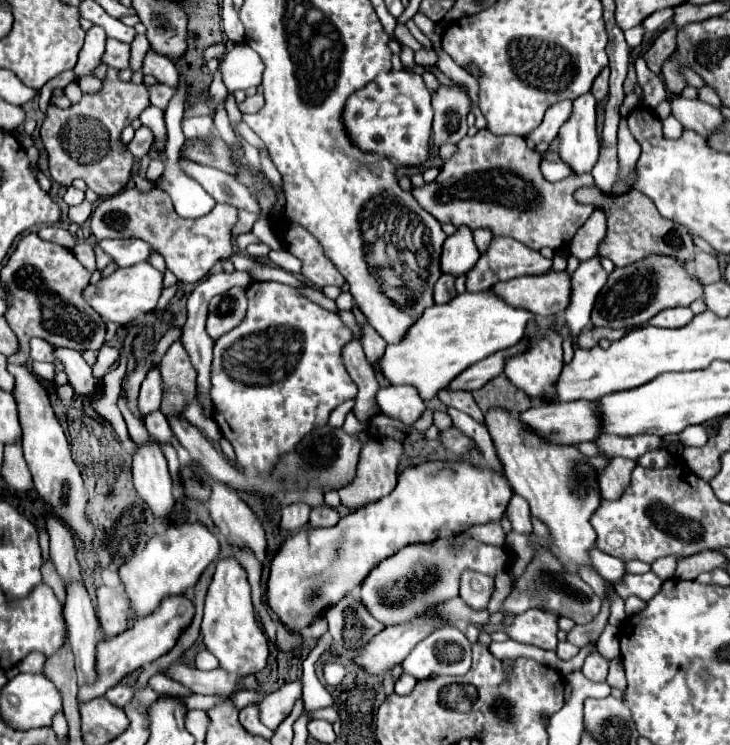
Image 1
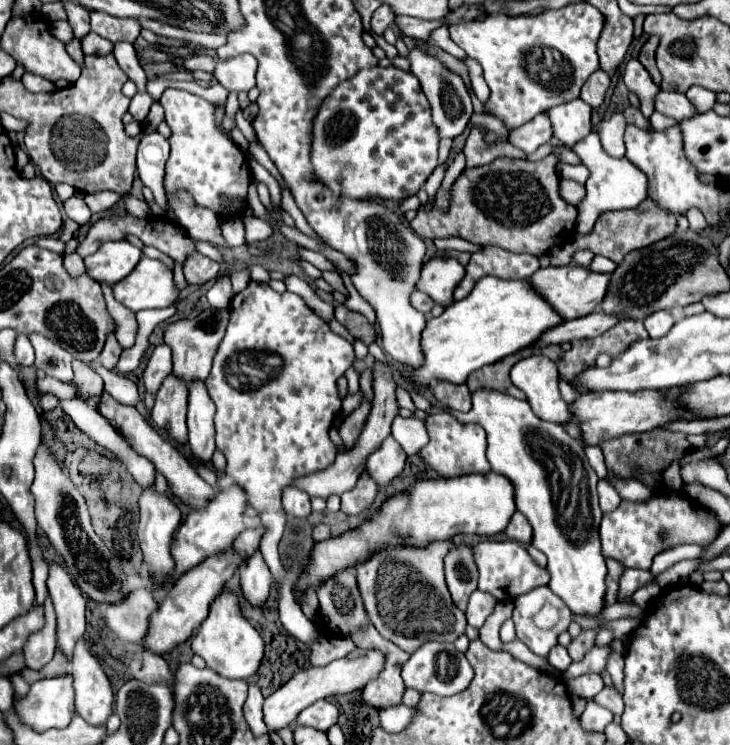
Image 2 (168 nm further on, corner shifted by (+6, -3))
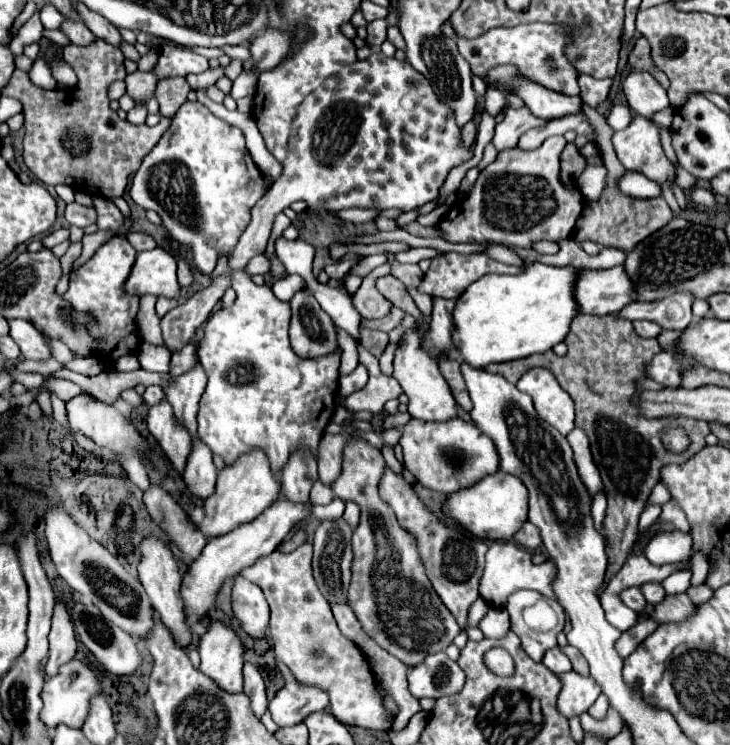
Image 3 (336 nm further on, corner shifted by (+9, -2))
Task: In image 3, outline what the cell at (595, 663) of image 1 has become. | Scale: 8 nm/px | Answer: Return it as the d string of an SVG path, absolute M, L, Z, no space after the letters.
M574 670L558 674L562 682L562 690L558 694L558 710L566 718L582 714L582 710L588 710L594 700L598 698L598 684L590 676L582 676Z

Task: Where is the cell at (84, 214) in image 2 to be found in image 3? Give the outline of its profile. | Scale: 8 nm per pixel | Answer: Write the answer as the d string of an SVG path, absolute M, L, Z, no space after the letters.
M70 202L66 206L66 220L68 220L70 226L84 228L84 226L96 222L96 210L88 208L88 206L82 206L78 202Z

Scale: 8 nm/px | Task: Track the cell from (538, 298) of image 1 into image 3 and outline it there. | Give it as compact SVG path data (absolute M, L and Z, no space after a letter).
M622 266L610 270L578 270L574 300L580 314L614 314L634 300L630 278Z

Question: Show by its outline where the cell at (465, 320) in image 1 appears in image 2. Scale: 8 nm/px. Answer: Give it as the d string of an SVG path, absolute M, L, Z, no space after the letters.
M483 277L473 291L461 299L455 301L451 307L443 311L443 315L429 319L423 329L423 353L425 353L425 365L411 369L411 381L417 387L429 387L435 381L449 381L449 383L465 383L467 375L475 369L481 369L483 365L491 365L501 361L507 355L513 355L529 345L533 345L547 329L553 329L555 325L563 323L563 317L533 289L529 281L509 281L509 279L497 279L497 277Z

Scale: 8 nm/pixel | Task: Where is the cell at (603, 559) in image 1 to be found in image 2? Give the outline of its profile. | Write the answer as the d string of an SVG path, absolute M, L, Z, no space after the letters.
M625 569L623 577L621 577L621 589L619 589L619 597L631 597L633 591L637 591L637 587L643 587L645 581L655 581L655 575L651 571L637 571L637 569Z

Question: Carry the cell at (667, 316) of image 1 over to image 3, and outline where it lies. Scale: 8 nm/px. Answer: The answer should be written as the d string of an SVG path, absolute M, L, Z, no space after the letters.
M642 320L642 322L634 322L634 330L638 336L642 338L656 338L662 328L656 324L656 322L648 322L648 320Z

